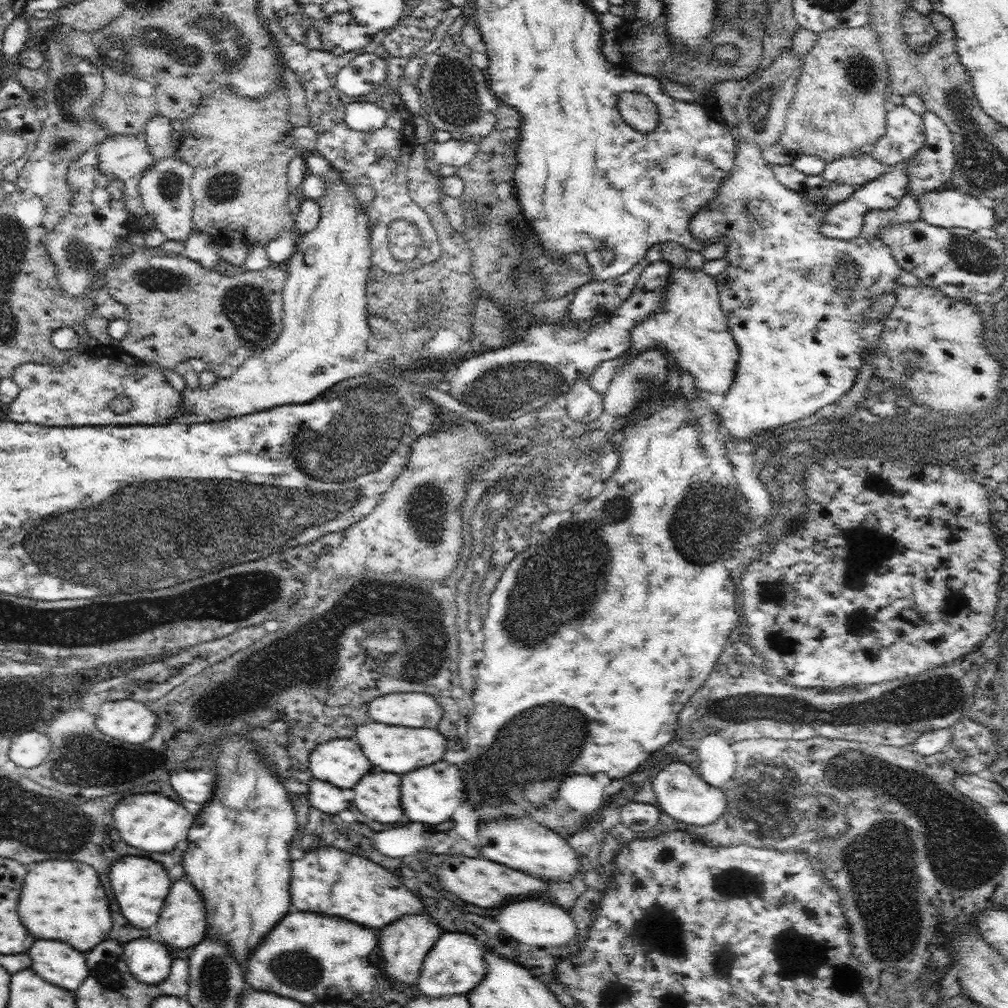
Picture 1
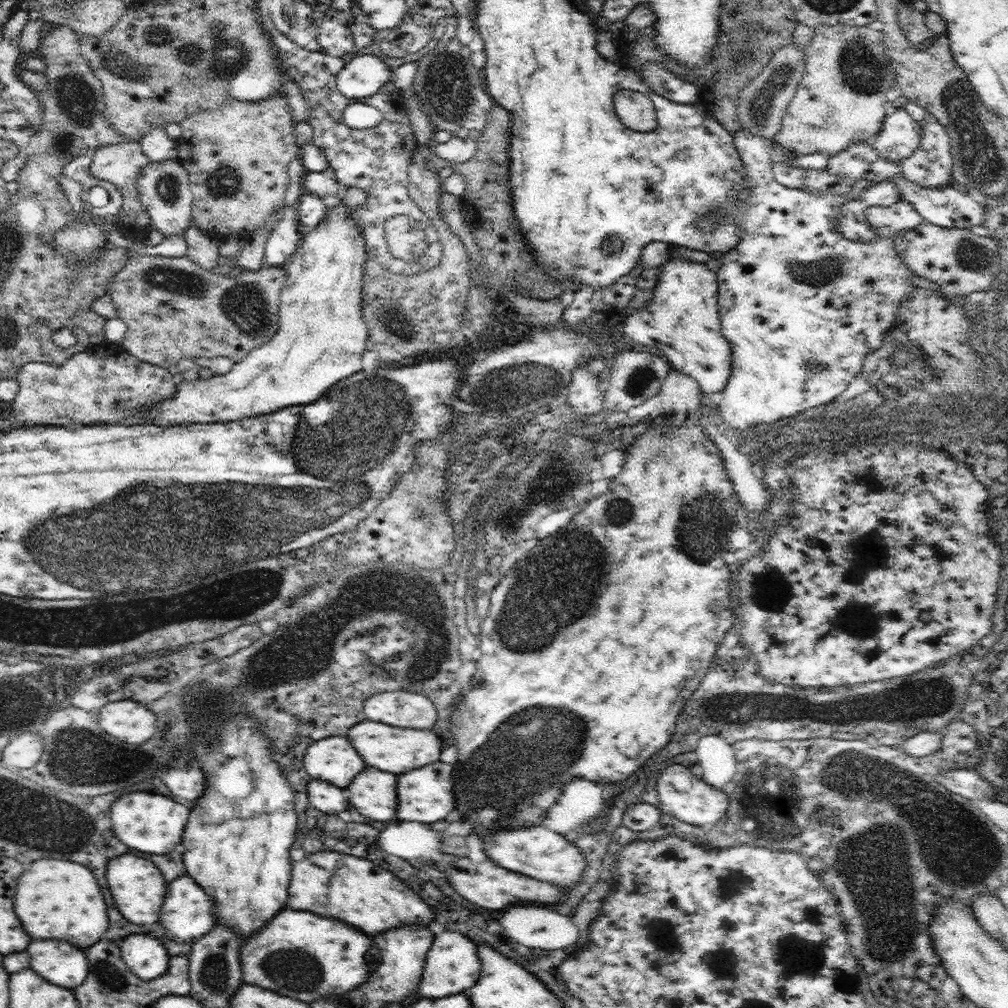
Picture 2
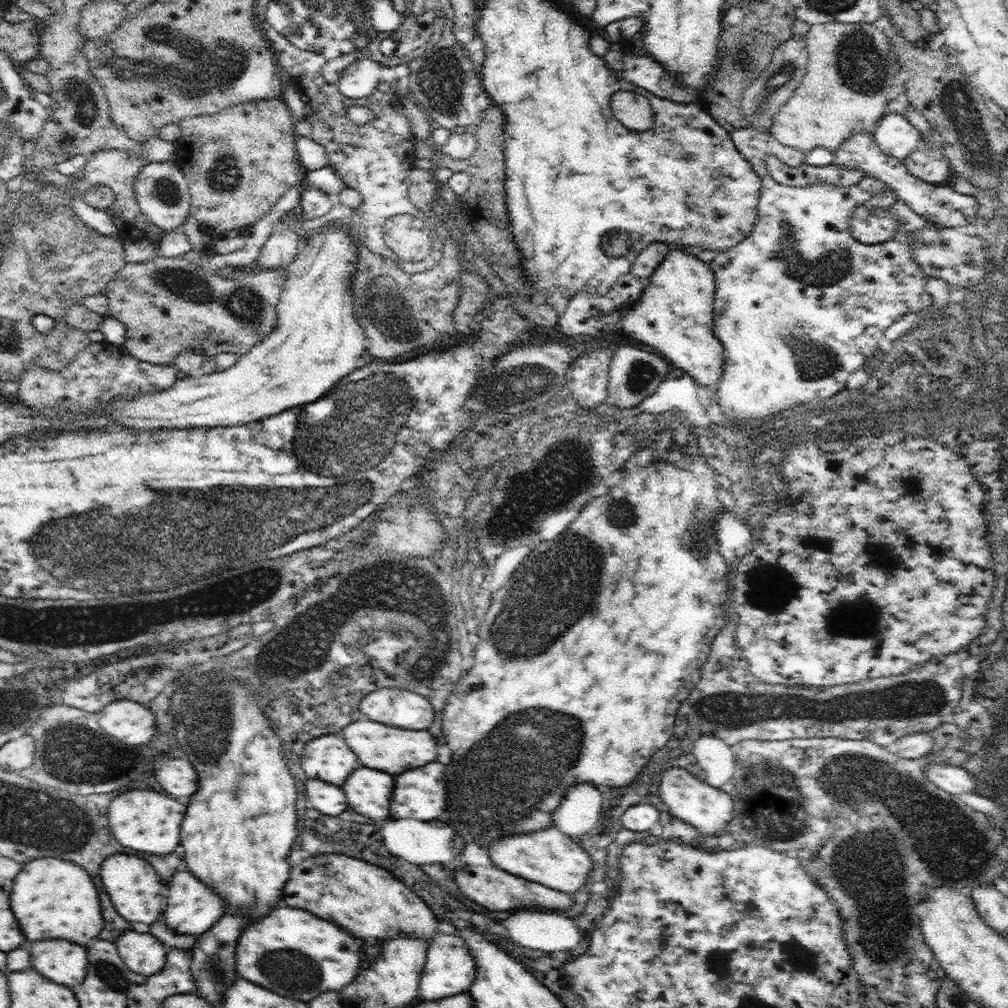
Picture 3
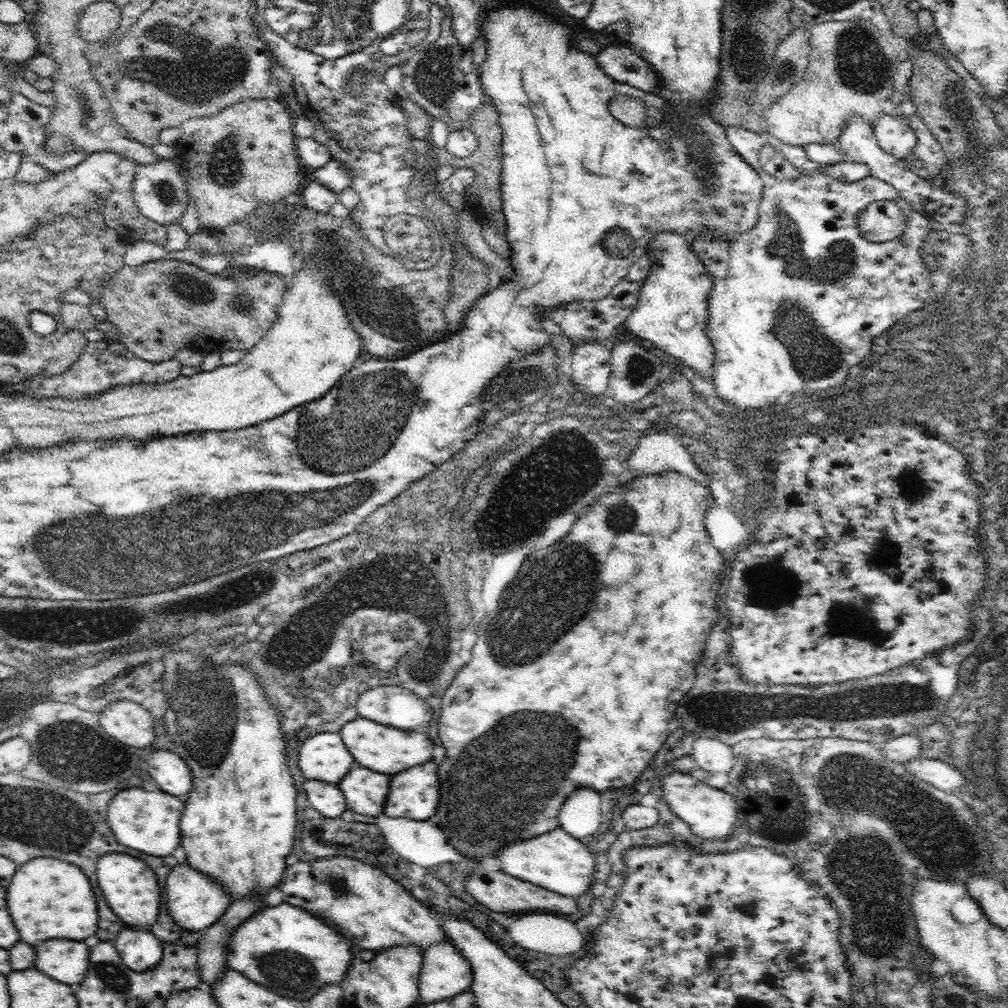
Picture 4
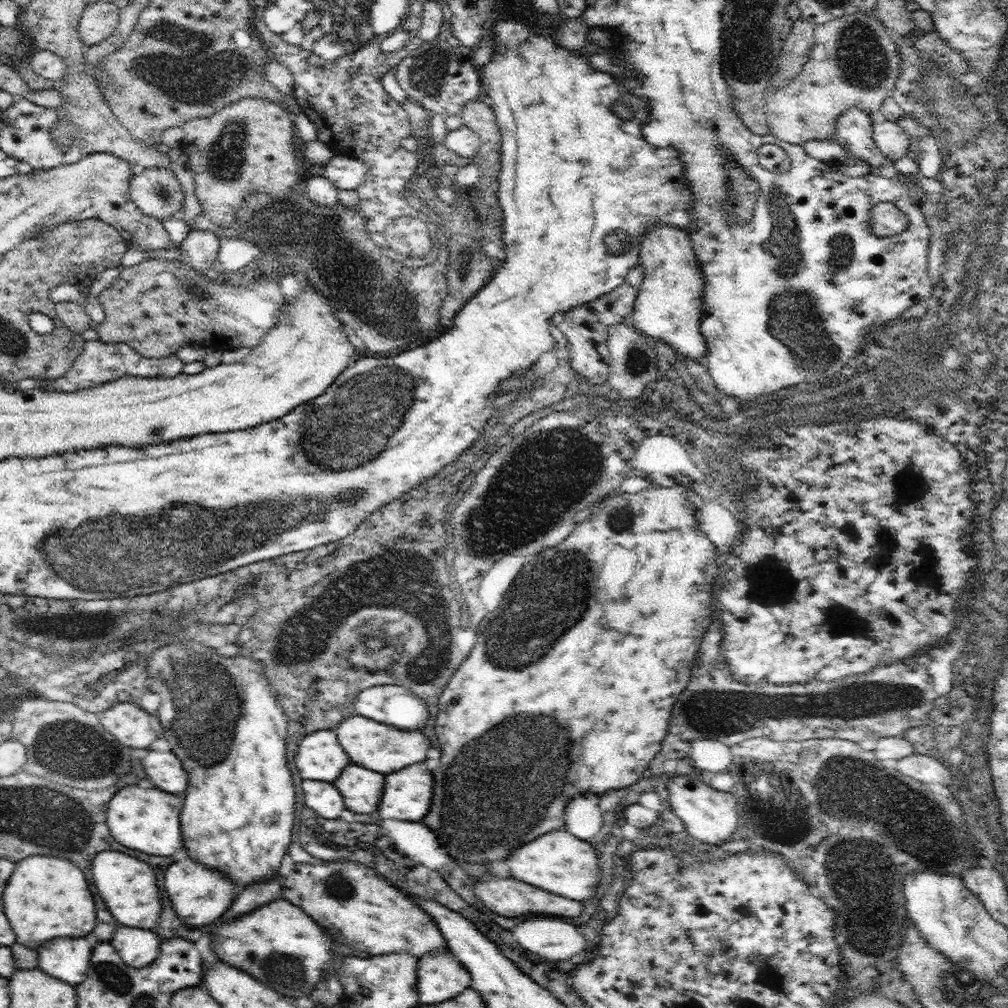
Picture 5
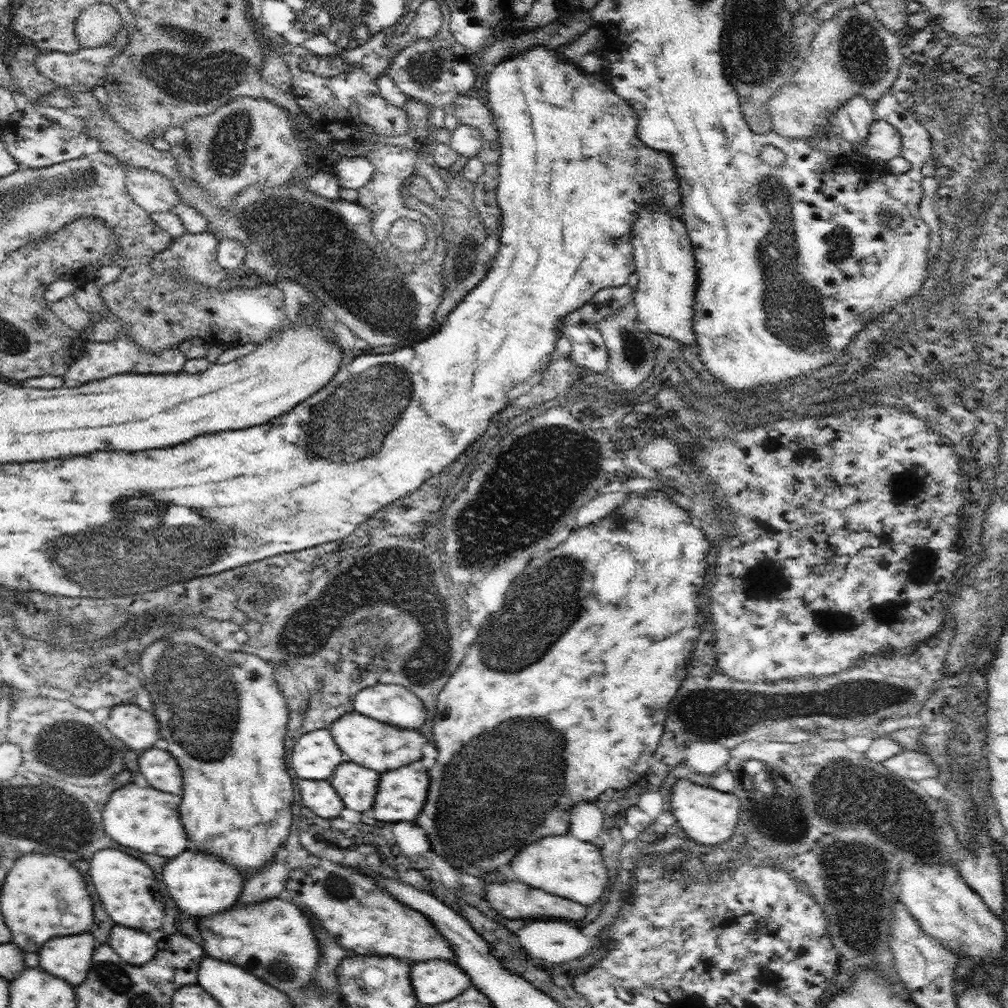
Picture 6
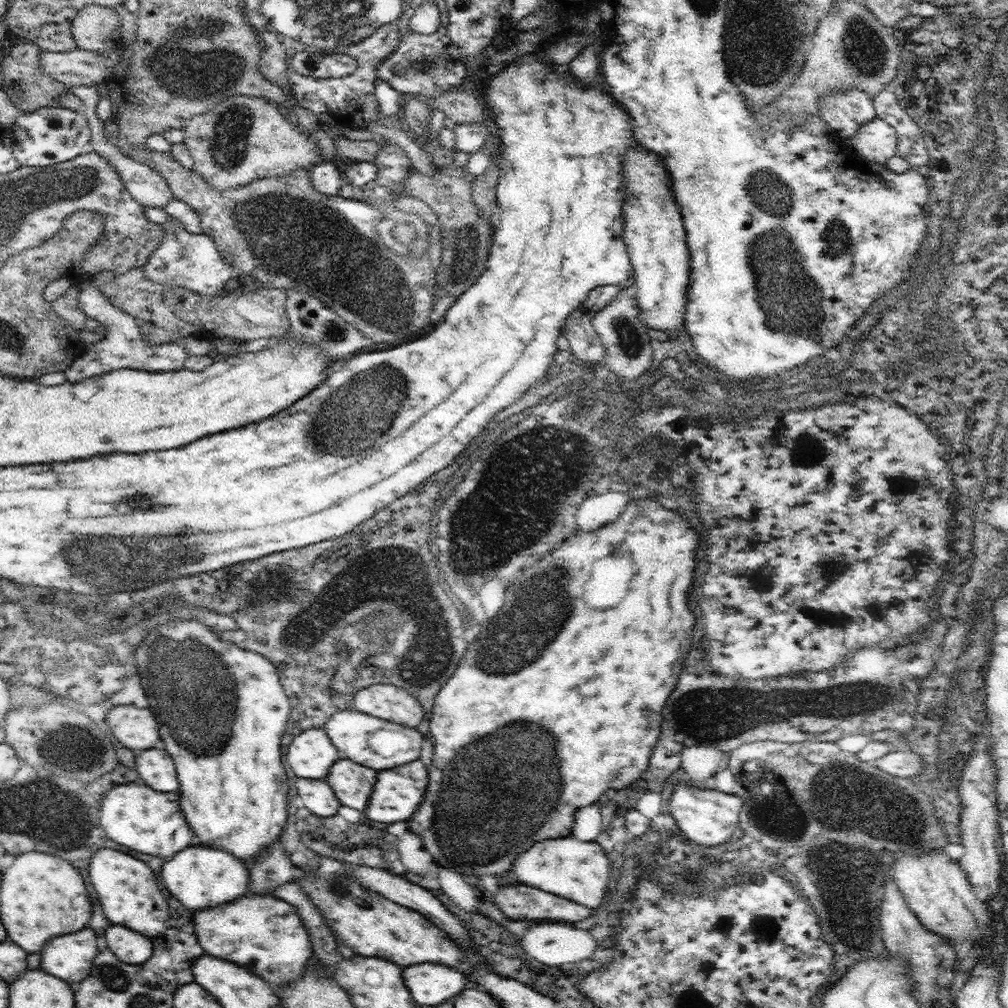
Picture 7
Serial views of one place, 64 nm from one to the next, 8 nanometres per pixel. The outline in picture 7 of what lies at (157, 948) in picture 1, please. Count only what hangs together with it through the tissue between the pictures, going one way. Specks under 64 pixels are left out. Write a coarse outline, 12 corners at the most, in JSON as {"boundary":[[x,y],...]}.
{"boundary":[[124,926],[106,928],[106,944],[122,962],[152,956],[152,938]]}

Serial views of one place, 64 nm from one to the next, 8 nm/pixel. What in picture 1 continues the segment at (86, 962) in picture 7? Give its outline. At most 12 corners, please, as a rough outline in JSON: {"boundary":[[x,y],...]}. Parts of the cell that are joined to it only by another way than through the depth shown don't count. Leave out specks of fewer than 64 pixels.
{"boundary":[[36,940],[32,970],[76,990],[88,976],[84,954],[58,940]]}

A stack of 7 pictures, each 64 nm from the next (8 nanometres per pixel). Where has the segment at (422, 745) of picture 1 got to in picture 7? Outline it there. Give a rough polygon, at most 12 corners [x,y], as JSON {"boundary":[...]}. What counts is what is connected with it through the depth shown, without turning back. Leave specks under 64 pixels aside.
{"boundary":[[355,709],[323,725],[340,759],[374,770],[412,762],[423,736]]}

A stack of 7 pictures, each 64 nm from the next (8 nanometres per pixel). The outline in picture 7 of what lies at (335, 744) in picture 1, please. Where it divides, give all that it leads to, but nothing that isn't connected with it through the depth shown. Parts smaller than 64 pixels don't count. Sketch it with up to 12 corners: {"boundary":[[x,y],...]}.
{"boundary":[[324,729],[294,736],[297,777],[324,779],[340,756]]}

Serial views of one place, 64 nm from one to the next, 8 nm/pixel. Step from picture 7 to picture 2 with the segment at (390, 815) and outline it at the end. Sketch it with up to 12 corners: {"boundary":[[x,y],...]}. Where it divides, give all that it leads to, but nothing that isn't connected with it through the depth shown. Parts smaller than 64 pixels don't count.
{"boundary":[[452,766],[398,776],[398,818],[438,822],[454,808]]}

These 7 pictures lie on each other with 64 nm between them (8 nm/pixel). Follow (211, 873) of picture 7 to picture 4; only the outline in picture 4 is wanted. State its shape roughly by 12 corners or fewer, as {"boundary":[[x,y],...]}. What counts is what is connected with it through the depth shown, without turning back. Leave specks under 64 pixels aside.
{"boundary":[[188,863],[166,880],[167,906],[184,930],[213,925],[228,891]]}

